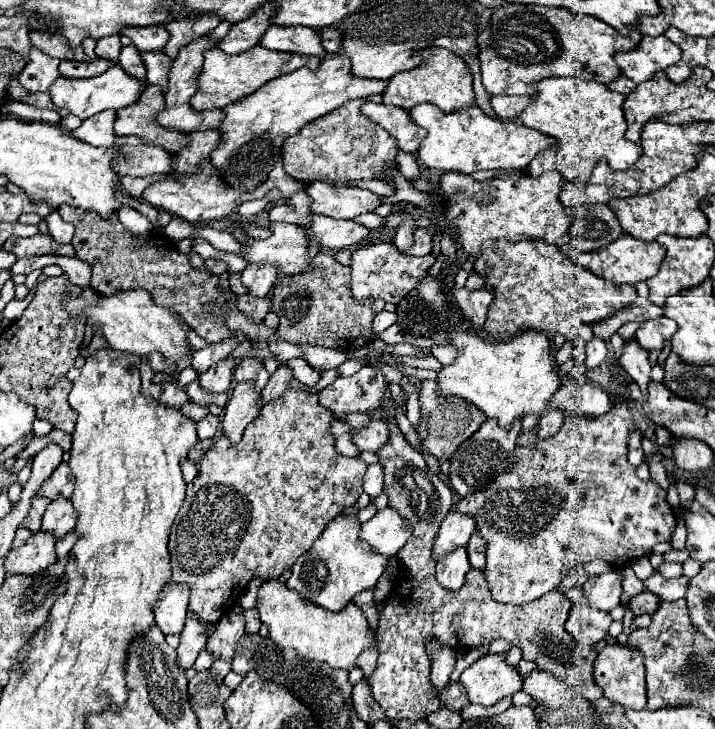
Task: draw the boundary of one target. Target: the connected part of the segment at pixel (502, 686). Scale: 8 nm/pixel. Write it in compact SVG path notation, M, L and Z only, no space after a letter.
M490 654L490 656L482 656L480 660L476 660L470 668L464 670L464 674L460 676L462 686L468 690L468 698L472 704L482 704L482 706L494 706L498 704L502 698L514 696L516 692L522 690L522 676L516 672L516 668L508 666L504 662L502 654Z

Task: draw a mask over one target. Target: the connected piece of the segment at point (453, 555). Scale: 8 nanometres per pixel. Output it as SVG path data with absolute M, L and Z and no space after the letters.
M460 546L452 552L448 552L438 564L436 564L436 580L448 588L448 590L458 590L464 584L464 576L470 570L468 554L466 548Z

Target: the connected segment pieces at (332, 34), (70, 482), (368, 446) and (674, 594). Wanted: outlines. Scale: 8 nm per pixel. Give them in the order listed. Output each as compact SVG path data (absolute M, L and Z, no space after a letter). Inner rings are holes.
M326 28L326 30L320 32L320 36L322 36L322 46L326 48L328 54L336 54L336 52L340 50L340 44L342 44L342 34L340 34L340 30L336 30L336 28Z
M66 462L60 464L60 468L56 468L54 476L50 476L50 480L44 484L44 488L40 490L40 496L56 500L56 498L70 498L74 490L74 474L70 472L70 466Z
M372 420L368 428L364 430L354 430L354 444L358 444L360 450L368 452L378 452L382 446L388 444L390 430L384 420Z
M678 576L664 582L664 600L680 600L686 594L688 576Z

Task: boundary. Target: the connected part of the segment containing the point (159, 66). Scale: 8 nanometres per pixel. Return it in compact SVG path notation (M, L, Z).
M142 52L144 64L146 64L146 82L148 84L156 84L162 88L162 92L166 92L168 88L168 72L174 64L172 58L168 58L164 52Z

